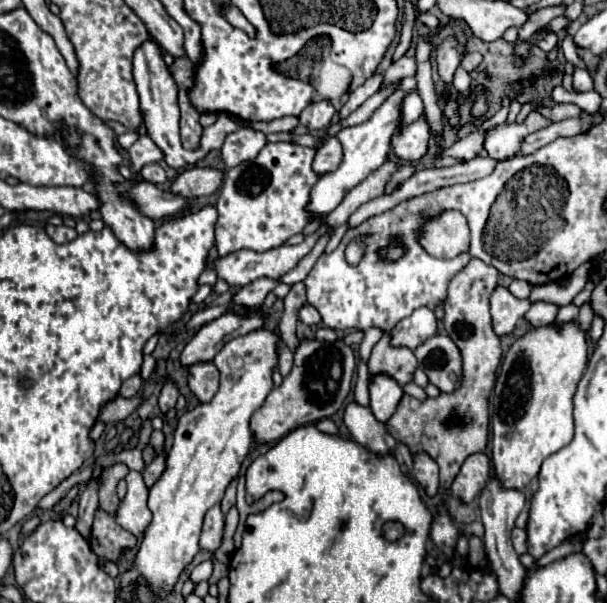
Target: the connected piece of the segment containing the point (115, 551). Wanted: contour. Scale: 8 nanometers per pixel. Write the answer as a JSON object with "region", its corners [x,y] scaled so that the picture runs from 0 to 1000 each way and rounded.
{"region":[[[160,842],[147,905],[157,915],[166,942],[173,939],[173,932],[193,932],[199,925],[203,912],[219,909],[222,902],[226,902],[226,892],[216,882],[203,879],[189,866],[186,852]]]}

